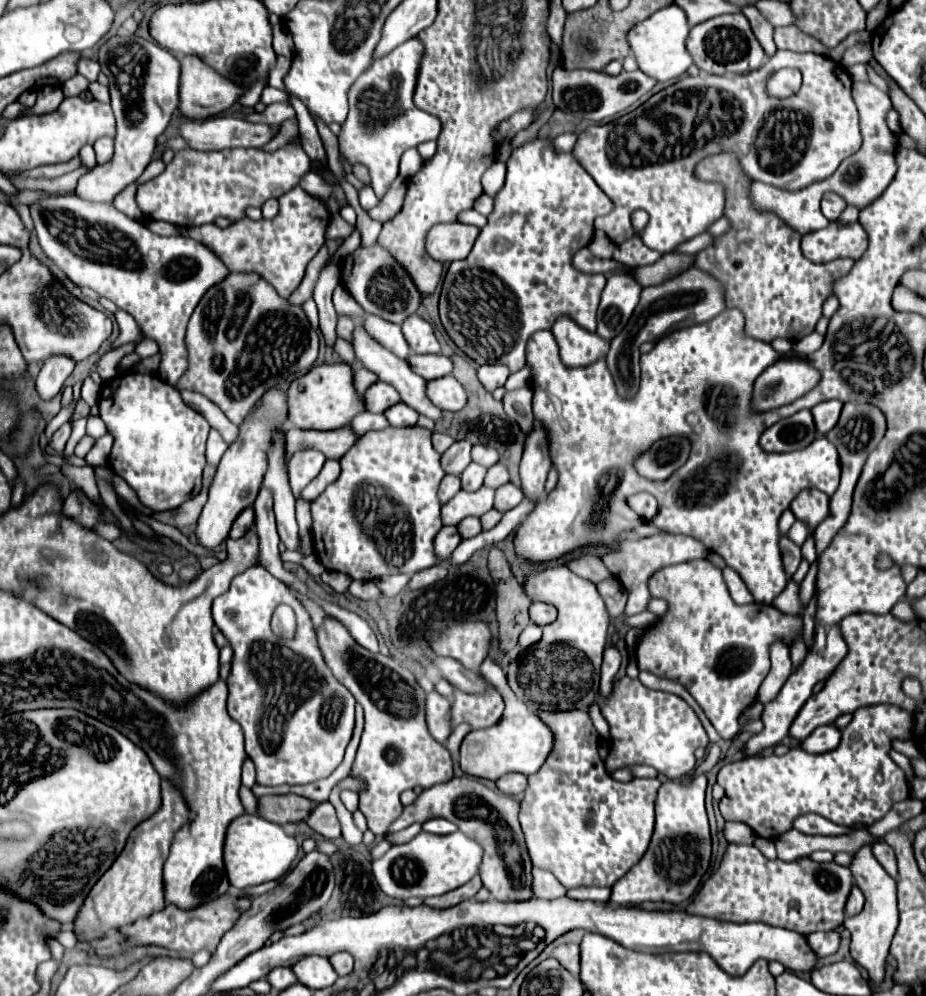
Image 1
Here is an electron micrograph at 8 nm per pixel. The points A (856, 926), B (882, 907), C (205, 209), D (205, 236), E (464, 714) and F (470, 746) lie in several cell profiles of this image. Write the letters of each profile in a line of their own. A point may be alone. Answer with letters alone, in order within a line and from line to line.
A B
C
D
E
F

